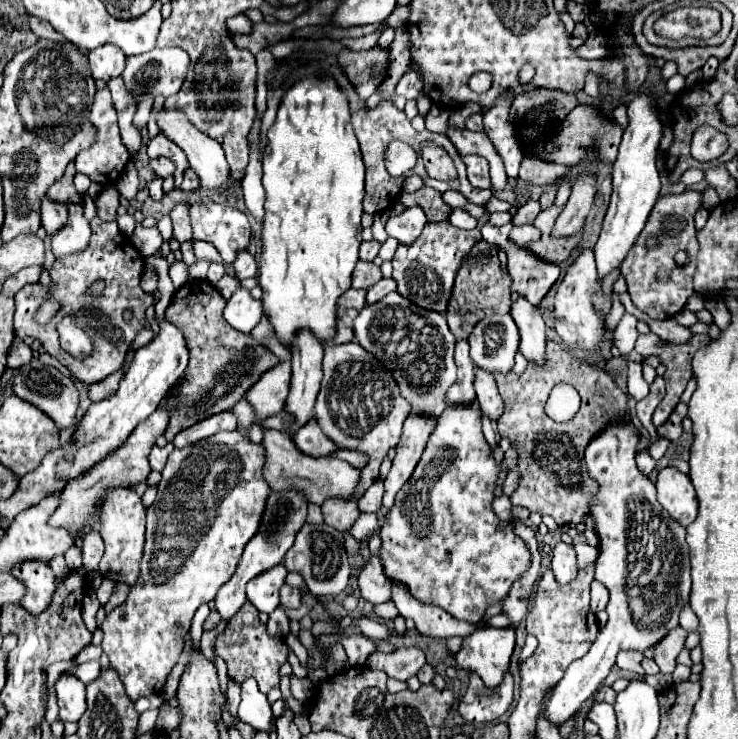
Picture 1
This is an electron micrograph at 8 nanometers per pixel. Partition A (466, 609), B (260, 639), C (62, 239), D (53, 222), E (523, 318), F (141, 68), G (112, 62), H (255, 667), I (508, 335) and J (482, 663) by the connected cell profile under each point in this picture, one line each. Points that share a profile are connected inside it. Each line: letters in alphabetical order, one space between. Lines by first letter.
A
B H
C
D
E
F
G
I
J

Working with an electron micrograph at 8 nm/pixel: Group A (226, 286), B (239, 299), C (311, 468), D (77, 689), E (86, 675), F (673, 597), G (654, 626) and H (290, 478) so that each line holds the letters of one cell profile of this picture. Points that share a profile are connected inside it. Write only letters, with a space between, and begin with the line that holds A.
A
B
C H
D
E
F G

